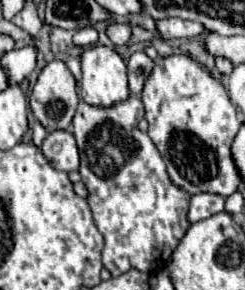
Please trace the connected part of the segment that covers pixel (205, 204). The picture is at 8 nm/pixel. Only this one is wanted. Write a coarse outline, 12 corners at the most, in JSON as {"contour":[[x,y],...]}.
{"contour":[[195,194],[189,222],[221,212],[225,198],[219,194]]}

